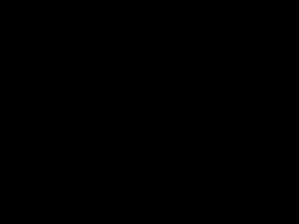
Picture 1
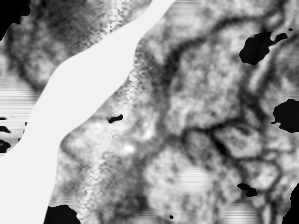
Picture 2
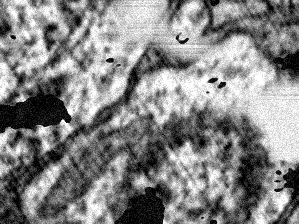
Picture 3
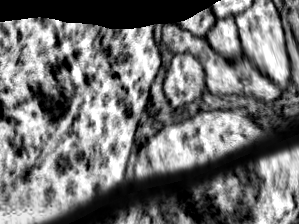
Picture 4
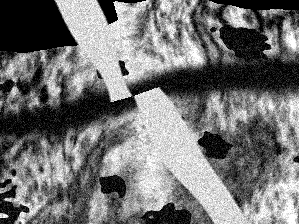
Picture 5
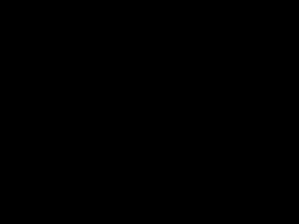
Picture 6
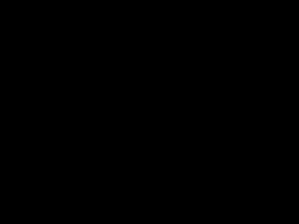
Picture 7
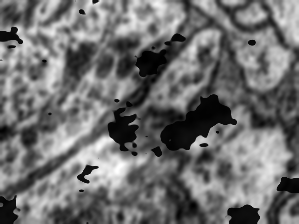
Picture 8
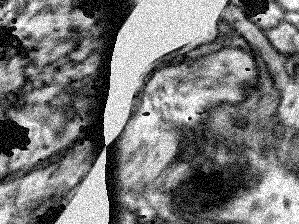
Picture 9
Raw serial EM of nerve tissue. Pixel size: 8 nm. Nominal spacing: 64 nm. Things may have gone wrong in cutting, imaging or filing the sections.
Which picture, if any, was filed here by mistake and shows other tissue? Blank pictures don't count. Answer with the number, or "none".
2

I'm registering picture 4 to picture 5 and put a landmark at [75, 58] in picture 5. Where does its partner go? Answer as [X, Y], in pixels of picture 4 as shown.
[40, 43]

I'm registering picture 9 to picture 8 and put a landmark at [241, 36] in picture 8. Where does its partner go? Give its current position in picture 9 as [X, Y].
[280, 60]

